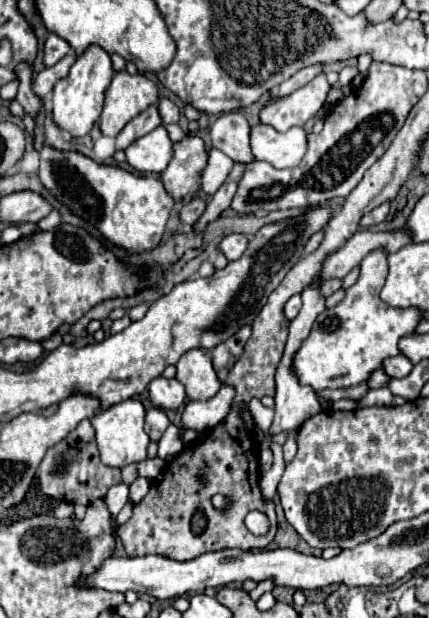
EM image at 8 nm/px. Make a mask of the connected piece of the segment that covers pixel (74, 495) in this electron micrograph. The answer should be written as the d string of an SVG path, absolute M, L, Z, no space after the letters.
M83 419L63 441L47 449L37 469L37 477L39 477L39 489L43 495L55 501L81 503L81 505L91 505L93 501L103 499L109 487L121 483L121 471L115 467L107 467L99 461L95 431L91 429L89 419Z

